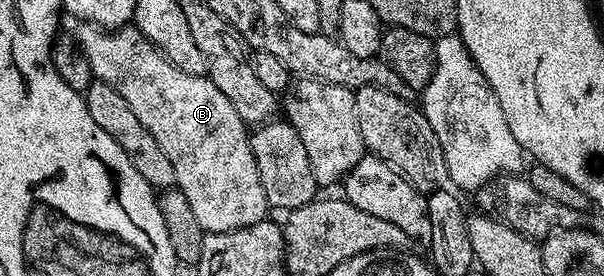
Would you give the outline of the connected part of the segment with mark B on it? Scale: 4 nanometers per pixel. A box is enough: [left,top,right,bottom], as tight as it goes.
[70,21,270,234]

